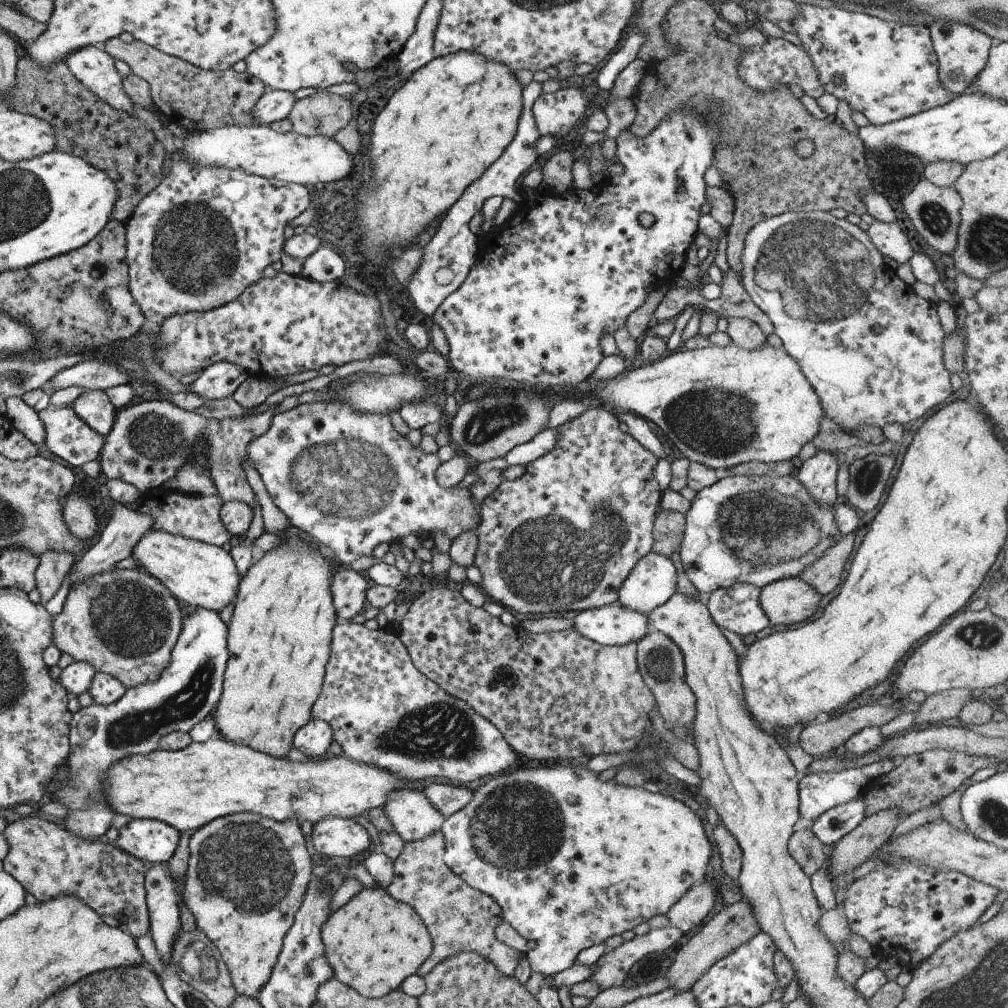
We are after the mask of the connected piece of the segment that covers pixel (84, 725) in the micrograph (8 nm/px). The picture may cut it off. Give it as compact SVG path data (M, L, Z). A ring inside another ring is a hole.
M196 608L183 620L183 629L178 640L172 648L170 664L166 670L162 670L160 678L156 682L146 682L140 686L126 689L124 696L108 706L92 703L82 707L74 713L69 724L70 754L67 758L68 782L60 784L49 800L60 802L66 806L68 816L63 818L64 828L70 830L78 838L100 839L106 830L111 827L115 812L110 808L106 794L102 790L104 780L108 778L108 770L118 760L124 760L126 756L136 754L150 754L159 748L159 740L162 736L171 732L186 732L202 722L217 706L223 692L223 676L230 656L228 652L228 624L222 621L220 614L206 608Z

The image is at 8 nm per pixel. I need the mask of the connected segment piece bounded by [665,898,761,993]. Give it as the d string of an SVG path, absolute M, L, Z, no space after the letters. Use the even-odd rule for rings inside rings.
M744 898L740 902L725 906L724 909L704 924L704 928L694 934L684 946L682 946L669 967L665 978L669 983L668 988L676 993L690 991L696 982L710 970L710 968L742 944L747 944L756 934L761 932L759 923L755 920L755 915L749 901Z

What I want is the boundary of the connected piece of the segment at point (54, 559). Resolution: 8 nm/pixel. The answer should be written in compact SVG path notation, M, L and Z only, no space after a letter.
M48 550L48 552L44 552L39 556L38 568L35 572L35 583L38 592L40 592L42 605L54 598L74 563L74 552Z

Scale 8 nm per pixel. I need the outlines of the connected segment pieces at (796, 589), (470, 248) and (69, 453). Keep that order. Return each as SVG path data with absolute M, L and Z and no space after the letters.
M795 577L762 588L759 602L769 625L788 626L810 618L821 598L802 578Z
M532 80L522 91L522 114L518 120L518 132L514 140L506 147L506 150L495 160L478 180L474 180L462 196L450 207L446 216L441 221L440 227L432 238L425 240L425 247L422 254L422 260L417 271L410 276L406 284L406 290L412 297L414 304L424 316L431 317L440 305L452 292L456 292L466 276L470 274L472 266L476 264L479 239L470 230L469 222L480 212L486 199L490 197L510 198L517 205L522 204L525 198L521 193L516 192L516 184L519 184L519 178L524 177L531 169L532 164L538 158L536 154L536 143L541 138L538 132L537 122L534 122L532 104L541 95L542 82Z
M49 406L38 413L40 420L46 428L46 448L62 459L66 465L74 468L80 468L82 464L92 460L98 460L102 447L105 443L105 437L94 432L86 422L78 418L76 412L71 406Z

